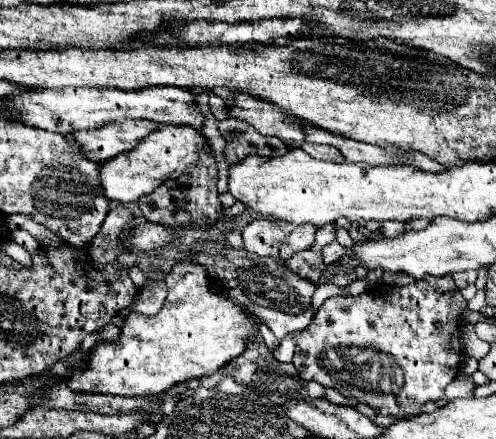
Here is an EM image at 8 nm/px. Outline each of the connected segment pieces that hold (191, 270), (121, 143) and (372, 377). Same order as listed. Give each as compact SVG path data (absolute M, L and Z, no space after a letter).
M176 264L165 278L167 297L162 310L156 316L130 312L124 318L120 336L116 340L96 342L96 346L90 350L90 356L86 358L84 370L74 370L74 374L66 380L68 388L74 392L100 392L116 396L156 396L168 390L172 384L190 378L202 378L220 370L226 362L244 352L244 342L252 338L258 332L258 328L256 322L244 316L244 310L240 306L208 292L213 280L200 264Z
M124 120L108 122L100 130L80 130L72 138L82 146L84 154L92 160L106 162L116 154L134 150L150 132L158 128L152 120Z
M452 276L422 278L408 286L376 286L364 294L340 294L328 298L314 314L310 326L296 332L294 366L302 380L314 380L332 386L348 398L372 406L378 414L408 418L420 414L420 406L428 400L438 402L444 388L458 376L464 352L460 346L462 314L468 308L466 298L456 288Z

